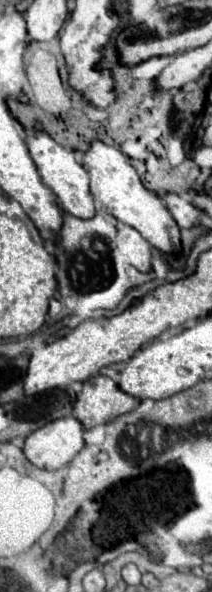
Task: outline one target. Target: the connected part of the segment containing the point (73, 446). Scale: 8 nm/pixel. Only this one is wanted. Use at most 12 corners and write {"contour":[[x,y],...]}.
{"contour":[[65,416],[29,434],[33,466],[57,470],[81,448],[83,426]]}

